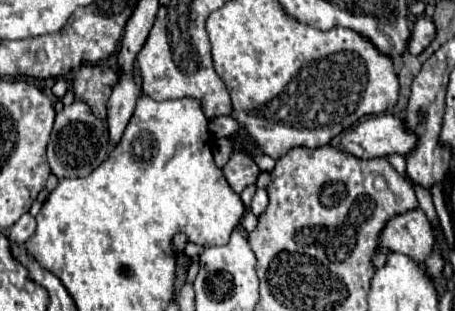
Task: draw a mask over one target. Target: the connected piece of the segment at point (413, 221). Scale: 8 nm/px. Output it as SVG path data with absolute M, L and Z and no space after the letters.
M412 209L388 221L380 235L380 245L424 263L434 251L434 231L422 209Z

